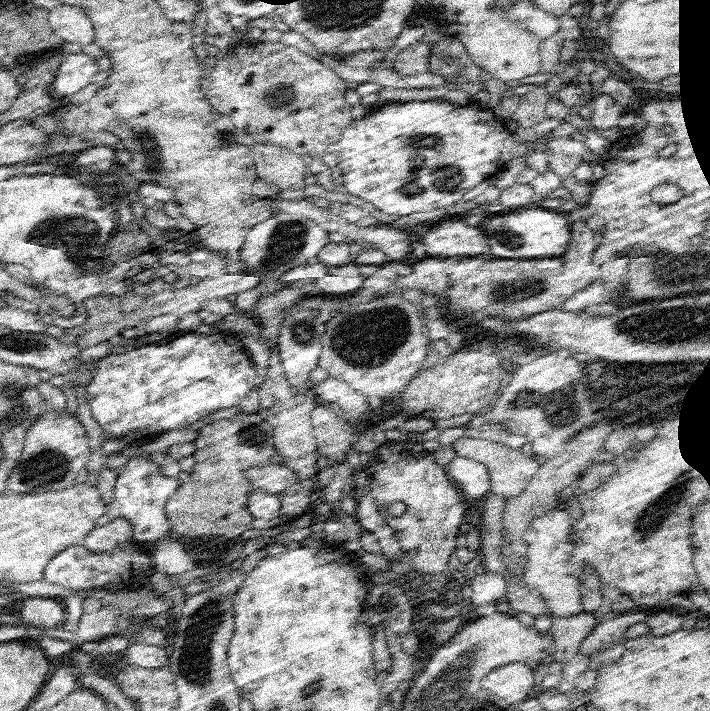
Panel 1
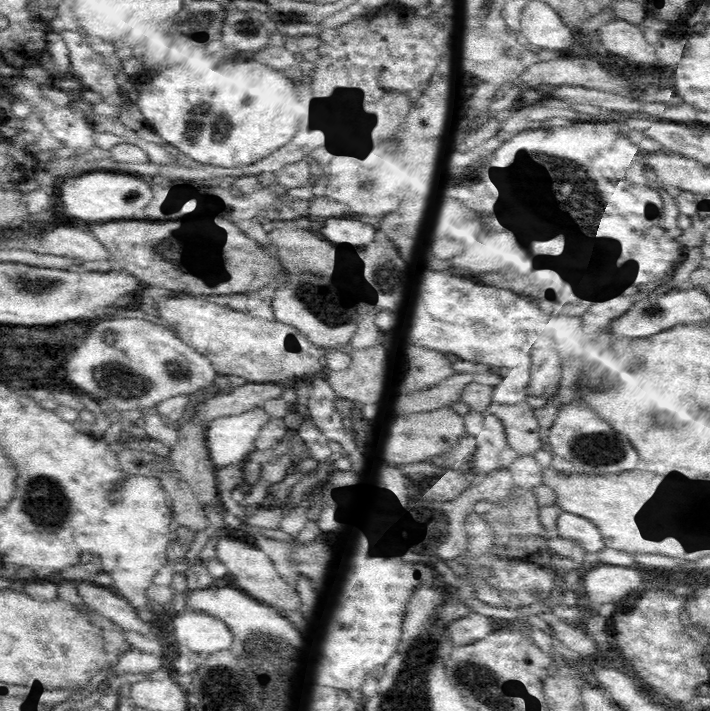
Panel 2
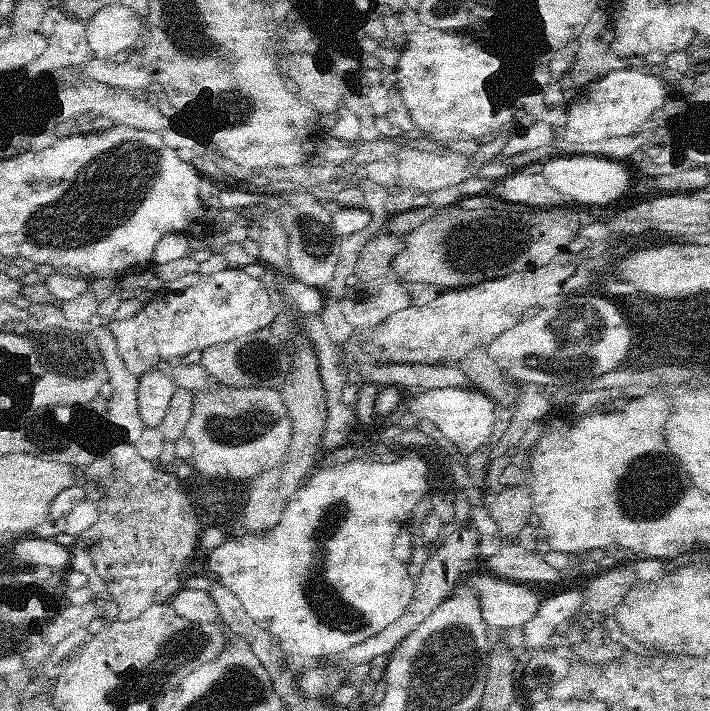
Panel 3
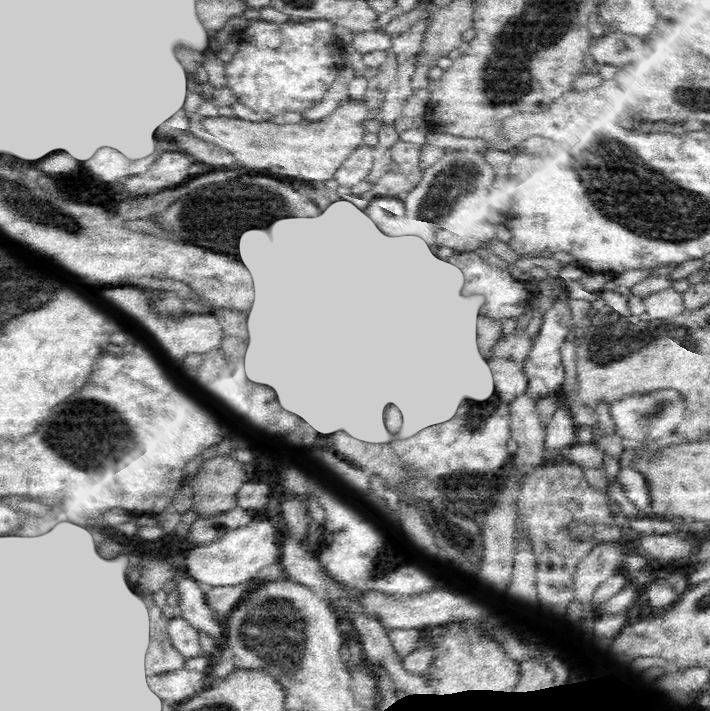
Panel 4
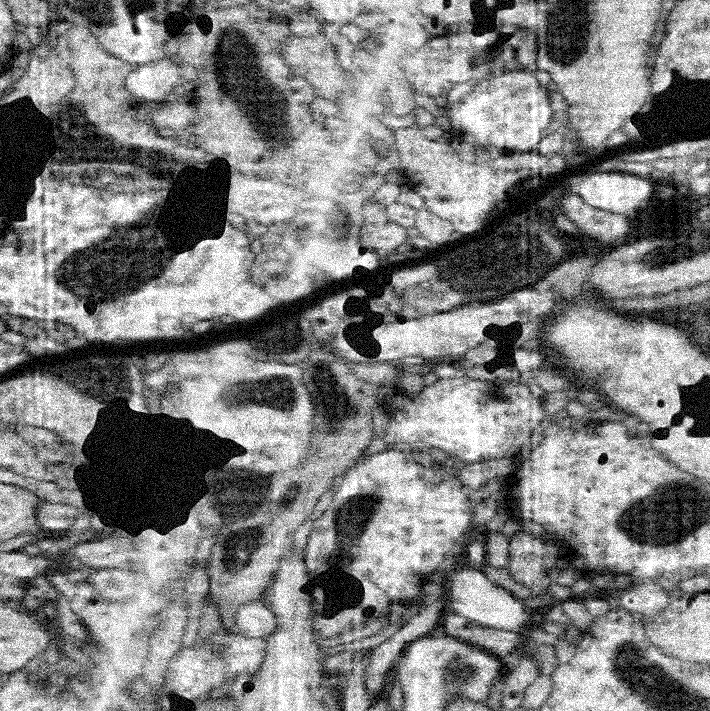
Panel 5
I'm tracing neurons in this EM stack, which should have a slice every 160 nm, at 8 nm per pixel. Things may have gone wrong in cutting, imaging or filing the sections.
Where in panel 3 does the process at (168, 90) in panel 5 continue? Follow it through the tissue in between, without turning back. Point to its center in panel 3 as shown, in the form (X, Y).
(115, 29)

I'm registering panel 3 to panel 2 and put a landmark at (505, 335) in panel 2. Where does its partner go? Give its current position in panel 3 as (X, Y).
(156, 339)

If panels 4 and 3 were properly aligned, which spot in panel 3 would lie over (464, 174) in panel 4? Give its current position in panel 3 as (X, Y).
(278, 192)

